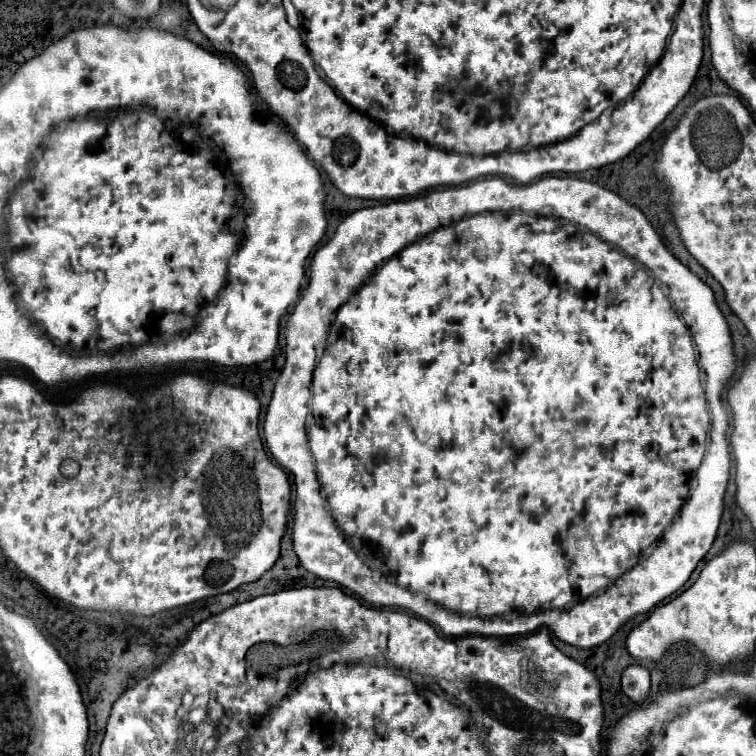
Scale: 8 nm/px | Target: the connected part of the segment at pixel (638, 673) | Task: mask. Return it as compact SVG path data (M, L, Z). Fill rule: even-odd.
M633 664L627 666L621 674L621 690L633 700L633 702L643 702L649 692L649 672L647 668Z

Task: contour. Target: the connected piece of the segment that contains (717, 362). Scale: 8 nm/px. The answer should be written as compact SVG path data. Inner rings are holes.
M547 176L527 186L513 186L503 178L483 178L467 186L439 188L413 198L393 200L389 204L379 204L373 208L361 208L349 214L339 224L335 236L325 246L321 246L311 260L309 284L303 298L295 304L287 320L285 354L287 360L281 376L277 378L263 430L269 452L273 454L277 464L293 476L293 550L297 552L305 570L355 592L365 602L411 610L413 614L439 626L445 636L481 634L495 638L511 638L531 634L541 626L547 626L549 632L561 642L579 648L593 648L609 640L627 620L635 618L637 614L649 612L659 600L677 592L689 580L691 572L709 552L715 540L717 526L723 514L723 494L731 468L729 442L725 436L729 422L721 402L723 386L735 370L735 354L729 326L721 310L717 308L713 290L665 248L665 244L639 208L625 202L621 196L607 188L579 178L561 176ZM703 452L705 460L701 462ZM343 535L347 536L347 540L362 560L351 550ZM375 572L396 584L389 584L387 580L375 576ZM575 594L577 602L579 594L583 602L575 604L573 608L559 610L571 604L575 600ZM511 610L521 610L525 615L520 614L512 620L479 617L501 616Z

